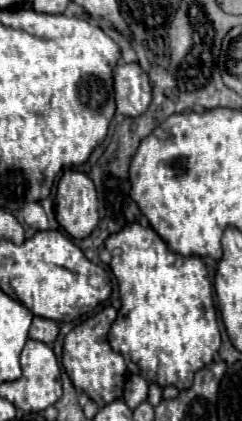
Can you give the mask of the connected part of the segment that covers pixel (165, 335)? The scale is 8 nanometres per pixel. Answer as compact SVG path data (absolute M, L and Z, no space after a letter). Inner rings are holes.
M140 222L126 224L106 240L112 252L110 268L120 286L122 308L114 320L108 342L114 350L140 366L140 376L150 384L186 390L196 370L212 362L220 348L212 279L200 256L182 256L168 250L166 242Z

